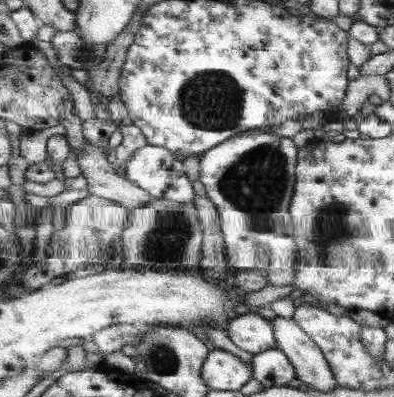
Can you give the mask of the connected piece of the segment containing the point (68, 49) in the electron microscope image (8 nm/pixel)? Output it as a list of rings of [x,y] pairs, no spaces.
[[[77,30],[58,31],[51,45],[57,52],[57,59],[72,69],[89,71],[99,67],[108,54],[108,44],[89,44]]]

